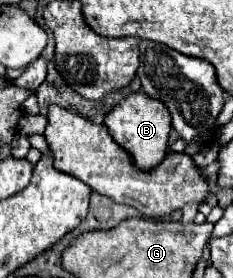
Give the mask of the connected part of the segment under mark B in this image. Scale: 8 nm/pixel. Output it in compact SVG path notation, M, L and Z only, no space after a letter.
M132 92L124 100L120 100L116 106L112 106L112 110L104 118L104 124L108 132L112 134L112 138L124 150L130 152L138 168L144 168L144 170L154 168L168 150L168 136L172 130L168 108L164 106L164 102L148 98L144 92Z

